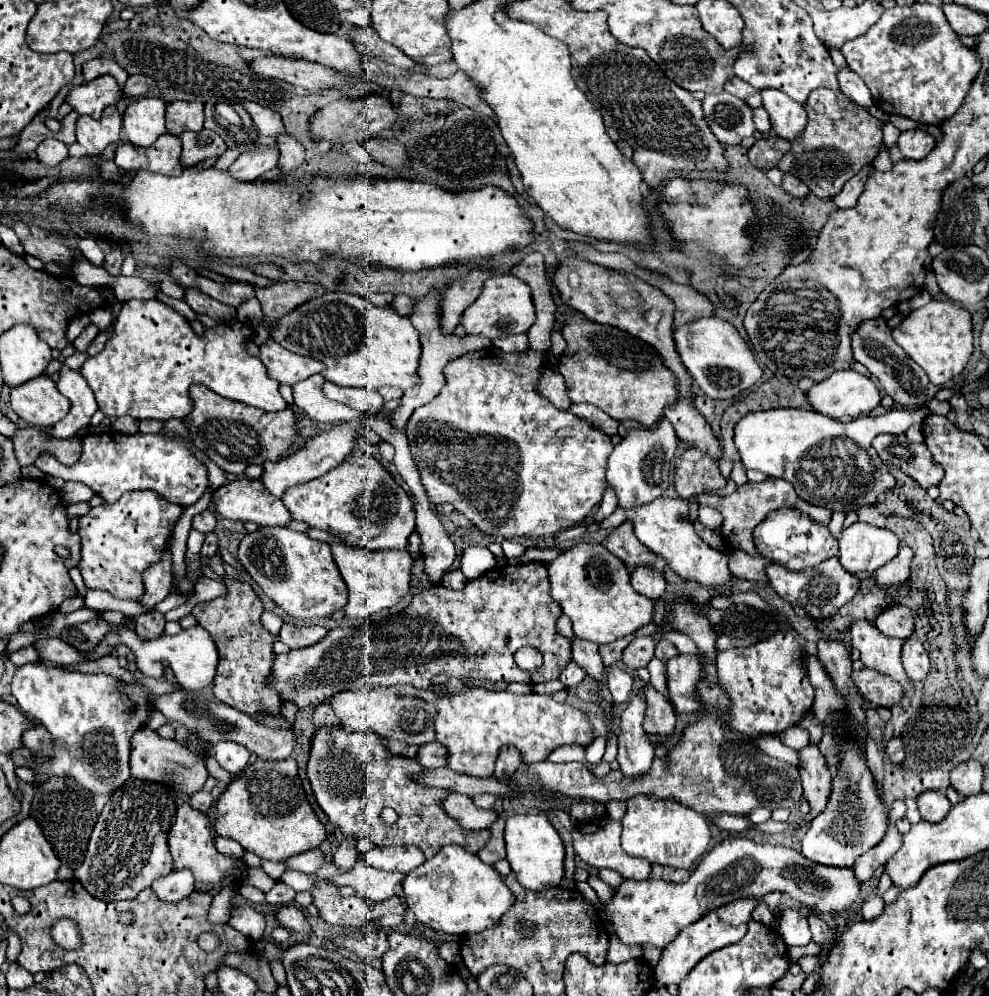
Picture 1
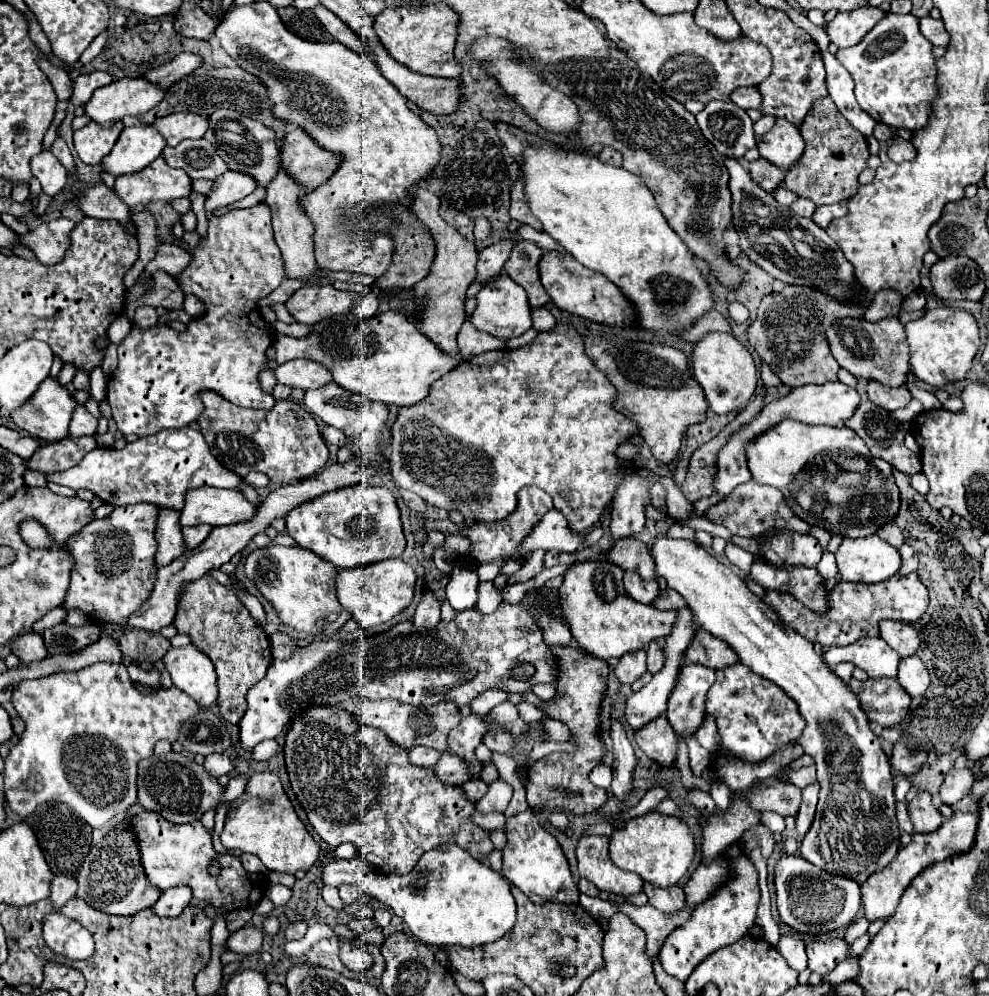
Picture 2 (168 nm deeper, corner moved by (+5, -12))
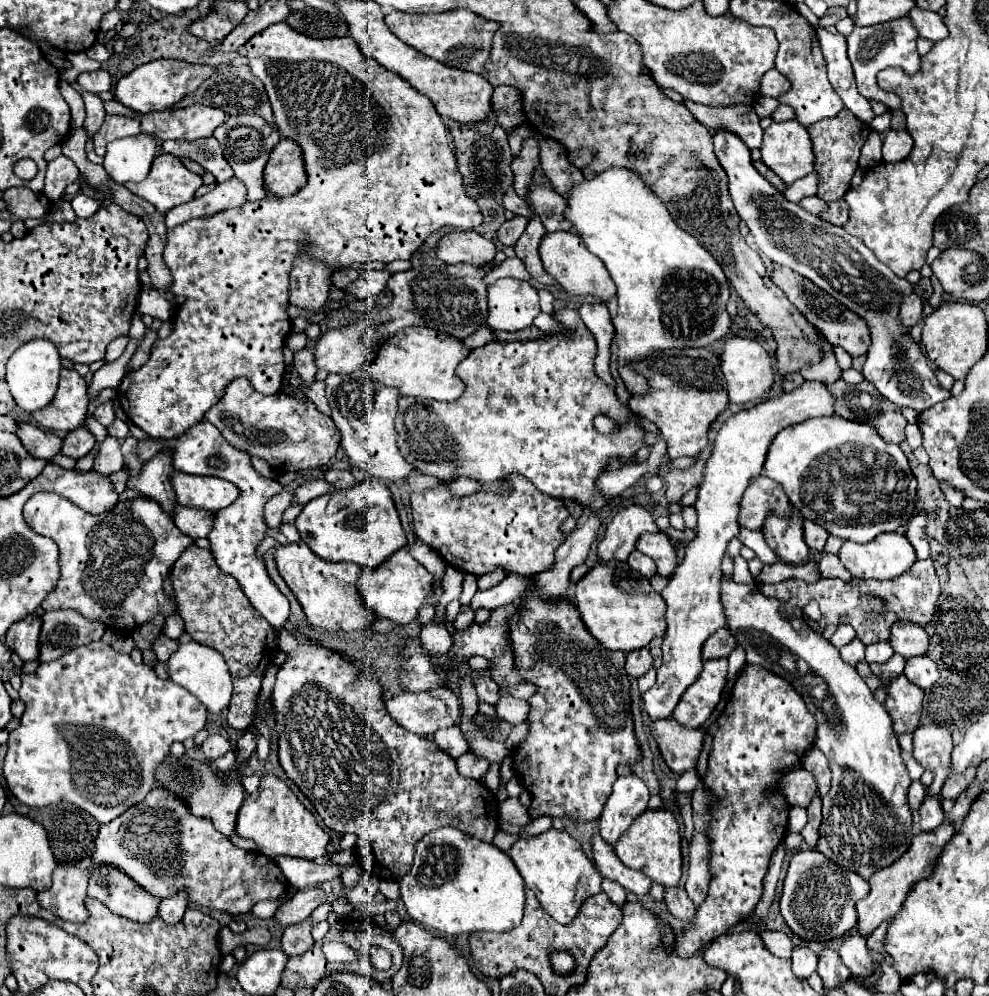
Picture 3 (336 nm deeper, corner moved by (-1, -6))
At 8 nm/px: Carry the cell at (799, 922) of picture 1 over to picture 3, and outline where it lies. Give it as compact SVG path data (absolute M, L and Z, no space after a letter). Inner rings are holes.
M795 946L791 960L793 960L793 972L799 978L809 978L817 970L817 954L807 946Z

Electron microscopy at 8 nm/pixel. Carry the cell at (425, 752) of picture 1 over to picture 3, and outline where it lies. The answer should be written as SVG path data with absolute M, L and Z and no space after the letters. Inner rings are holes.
M467 752L463 754L461 758L457 758L457 770L461 776L465 778L473 778L473 780L481 780L489 768L489 760L487 758L481 758L473 752Z

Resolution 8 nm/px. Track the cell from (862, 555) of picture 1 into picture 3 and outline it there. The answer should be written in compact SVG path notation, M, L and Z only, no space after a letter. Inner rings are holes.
M885 532L879 534L875 540L867 542L867 544L857 544L857 542L843 542L839 558L843 562L843 566L851 572L853 578L861 578L861 580L891 580L899 574L903 574L907 568L911 568L911 564L915 562L915 550L911 548L909 540L899 534L899 532Z

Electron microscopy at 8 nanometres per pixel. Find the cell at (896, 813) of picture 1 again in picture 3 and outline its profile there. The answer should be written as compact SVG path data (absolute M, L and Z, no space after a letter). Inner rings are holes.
M901 751L901 757L903 760L907 760L904 761L904 763L906 765L911 780L920 780L922 774L924 773L922 766L917 761L915 761L910 753Z

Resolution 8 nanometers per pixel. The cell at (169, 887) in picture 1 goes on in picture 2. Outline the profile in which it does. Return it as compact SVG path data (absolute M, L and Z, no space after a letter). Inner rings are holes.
M177 886L161 892L161 898L151 910L161 918L175 918L183 912L185 906L189 906L189 902L191 902L191 890L187 886Z

